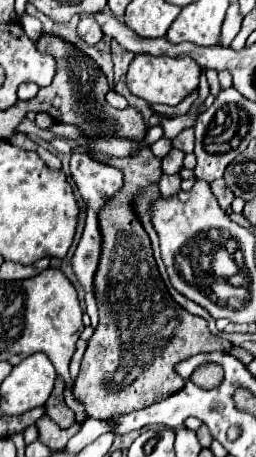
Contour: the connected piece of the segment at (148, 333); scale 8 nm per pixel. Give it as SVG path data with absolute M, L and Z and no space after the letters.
M141 150L133 158L91 154L95 160L111 164L125 174L125 186L99 212L103 234L103 254L95 274L99 326L89 340L79 376L73 382L73 396L85 408L87 416L107 420L115 414L141 410L181 390L183 378L175 372L177 362L197 352L229 352L233 344L213 336L201 316L193 316L181 308L159 276L151 240L135 214L133 198L139 190L159 184L163 176L161 160L151 150Z

